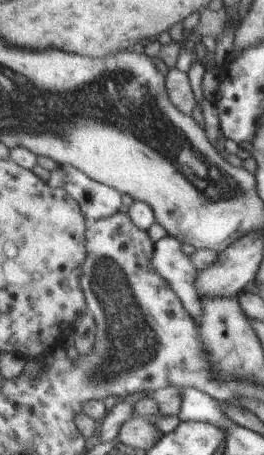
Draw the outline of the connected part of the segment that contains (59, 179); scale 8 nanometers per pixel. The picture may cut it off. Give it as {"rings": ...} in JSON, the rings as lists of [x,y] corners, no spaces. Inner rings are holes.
{"rings":[[[59,165],[52,174],[52,187],[66,189],[79,203],[89,223],[121,212],[124,194],[107,184],[92,180],[76,166]]]}

